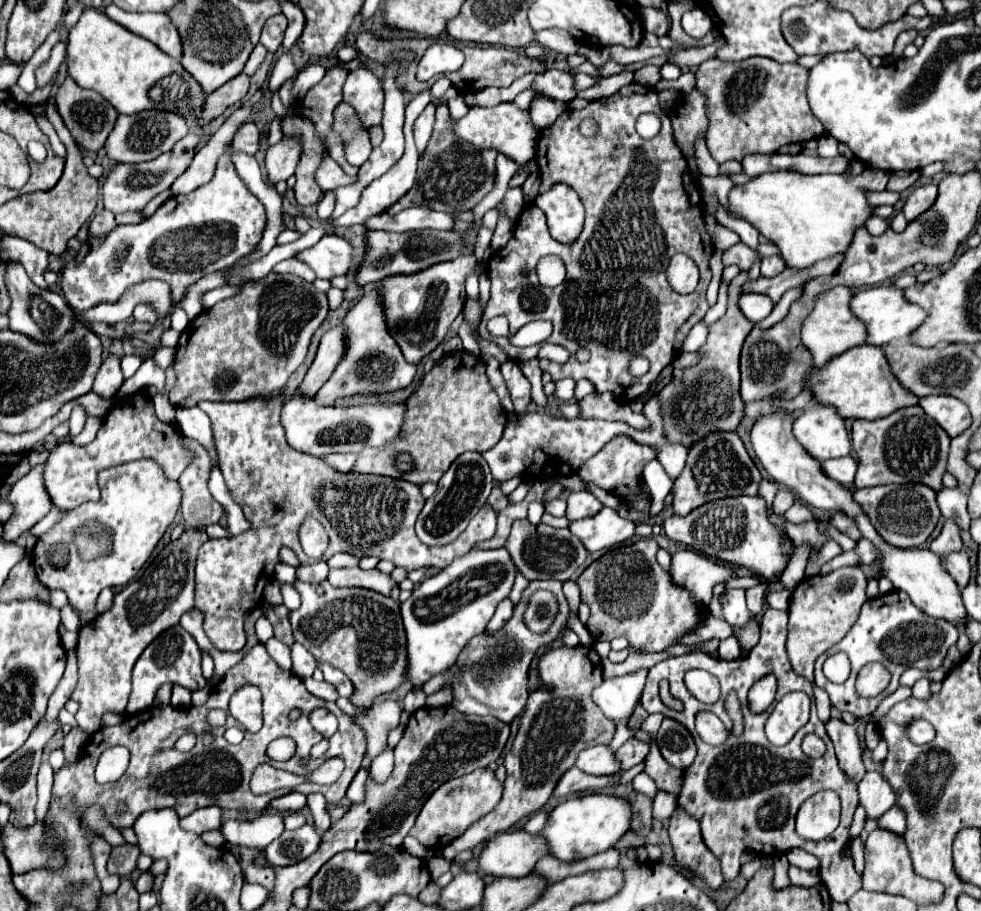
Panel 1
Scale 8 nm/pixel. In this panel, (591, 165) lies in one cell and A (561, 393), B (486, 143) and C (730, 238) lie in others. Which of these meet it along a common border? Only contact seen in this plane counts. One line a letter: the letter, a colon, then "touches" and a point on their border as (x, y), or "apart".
A: touches (565, 377)
B: touches (536, 145)
C: touches (708, 232)

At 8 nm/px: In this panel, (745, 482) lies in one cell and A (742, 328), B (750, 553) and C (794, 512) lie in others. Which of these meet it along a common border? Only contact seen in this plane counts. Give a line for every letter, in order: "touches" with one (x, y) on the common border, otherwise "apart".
A: touches (710, 433)
B: touches (716, 499)
C: apart

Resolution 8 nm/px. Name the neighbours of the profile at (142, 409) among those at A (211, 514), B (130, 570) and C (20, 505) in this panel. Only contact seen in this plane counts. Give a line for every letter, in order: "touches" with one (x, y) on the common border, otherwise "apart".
A: touches (190, 452)
B: touches (114, 467)
C: touches (45, 486)

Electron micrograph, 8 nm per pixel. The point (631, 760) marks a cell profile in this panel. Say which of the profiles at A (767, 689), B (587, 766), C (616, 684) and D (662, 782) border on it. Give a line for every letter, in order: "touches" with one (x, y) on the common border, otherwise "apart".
A: apart
B: touches (617, 759)
C: touches (623, 742)
D: touches (647, 752)

